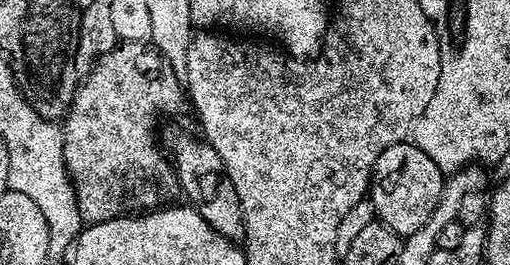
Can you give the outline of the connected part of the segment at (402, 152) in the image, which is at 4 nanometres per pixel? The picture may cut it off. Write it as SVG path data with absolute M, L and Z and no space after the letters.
M405 139L386 147L372 168L370 200L376 208L376 217L401 239L414 235L414 231L428 222L434 207L438 207L445 180L445 170L440 169L438 163L434 163L434 159L411 140Z

